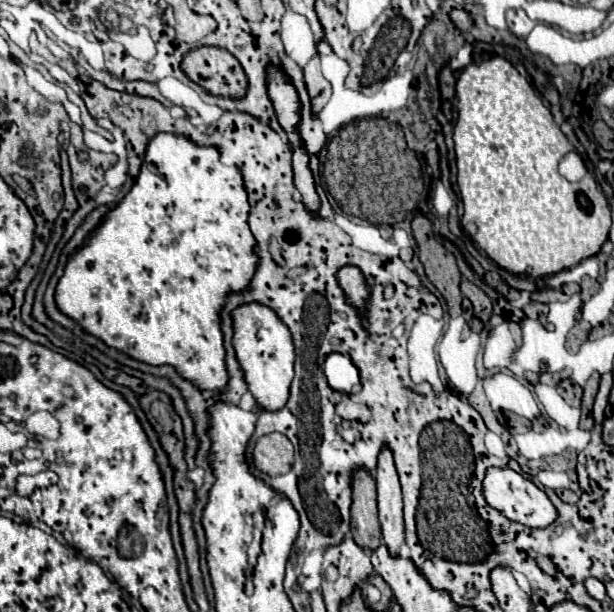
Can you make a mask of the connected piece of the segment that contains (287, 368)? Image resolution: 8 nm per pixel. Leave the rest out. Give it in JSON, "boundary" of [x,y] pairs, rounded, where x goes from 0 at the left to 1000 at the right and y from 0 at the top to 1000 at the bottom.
{"boundary":[[[397,495],[388,498],[378,511],[378,564],[404,639],[414,645],[420,665],[436,665],[453,672],[466,662],[472,645],[472,626],[479,616],[479,564],[472,538],[453,521],[453,515],[427,495]]]}

